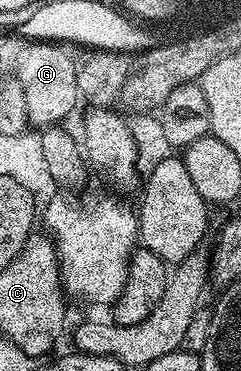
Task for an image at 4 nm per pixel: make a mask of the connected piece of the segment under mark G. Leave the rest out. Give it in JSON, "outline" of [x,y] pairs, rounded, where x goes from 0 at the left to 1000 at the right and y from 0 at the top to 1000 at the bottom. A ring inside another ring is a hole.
{"outline":[[[124,111],[75,137],[66,221],[100,240],[100,272],[116,283],[116,323],[145,345],[187,348],[253,334],[324,278],[332,243],[320,235],[315,159],[237,113]]]}

